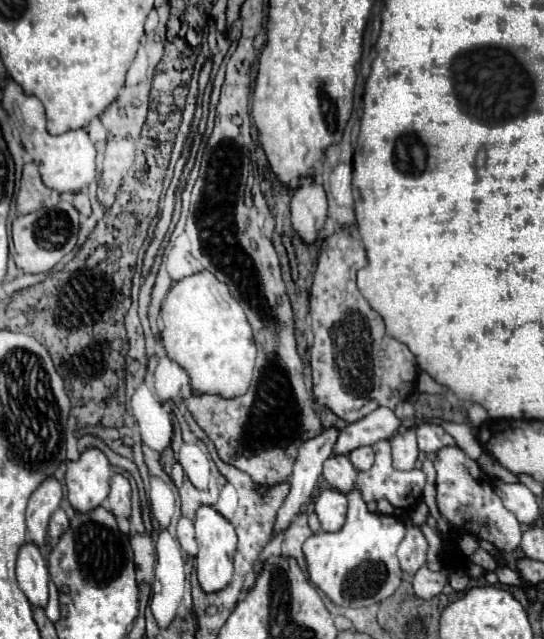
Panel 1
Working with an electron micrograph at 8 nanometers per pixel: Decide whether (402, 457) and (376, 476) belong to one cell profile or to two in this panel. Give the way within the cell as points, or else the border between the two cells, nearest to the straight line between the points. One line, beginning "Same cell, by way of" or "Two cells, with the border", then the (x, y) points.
Two cells, with the border (390, 440), (392, 451), (392, 464), (395, 469), (400, 469), (401, 471), (408, 471), (418, 466)

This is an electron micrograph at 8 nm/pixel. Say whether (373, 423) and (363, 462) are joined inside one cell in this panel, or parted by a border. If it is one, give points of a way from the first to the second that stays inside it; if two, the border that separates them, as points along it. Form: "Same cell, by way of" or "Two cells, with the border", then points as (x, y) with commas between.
Two cells, with the border (349, 456), (349, 453), (351, 453), (351, 451), (354, 451), (355, 449), (363, 448), (366, 446), (372, 446)

